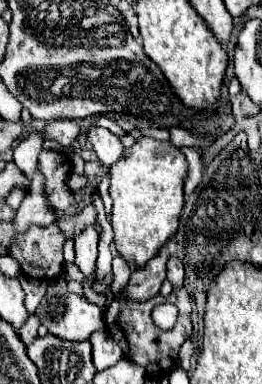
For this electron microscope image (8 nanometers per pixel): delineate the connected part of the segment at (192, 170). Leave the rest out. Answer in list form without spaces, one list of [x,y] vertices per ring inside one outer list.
[[[181,147],[180,150],[188,163],[188,176],[184,184],[184,192],[190,194],[195,191],[202,178],[202,162],[200,155],[193,147]]]

